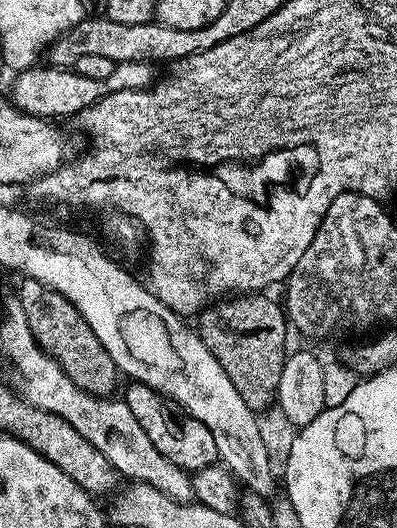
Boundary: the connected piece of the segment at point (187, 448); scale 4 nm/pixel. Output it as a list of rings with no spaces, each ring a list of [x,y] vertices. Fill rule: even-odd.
[[[134,381],[128,385],[130,387],[123,394],[123,402],[129,406],[131,413],[135,413],[135,421],[143,425],[143,433],[151,437],[151,445],[155,445],[155,449],[159,449],[167,461],[186,473],[202,471],[204,467],[212,467],[218,462],[215,439],[205,425],[148,385]]]

